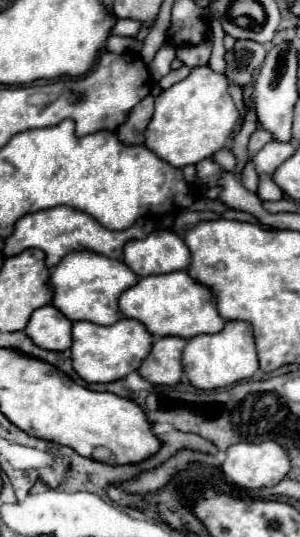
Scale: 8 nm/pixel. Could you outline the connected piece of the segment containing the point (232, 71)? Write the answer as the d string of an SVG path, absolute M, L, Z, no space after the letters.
M236 39L234 49L226 51L224 61L226 61L226 79L244 89L252 83L254 71L264 63L266 57L266 47L256 41L246 41L246 39Z

